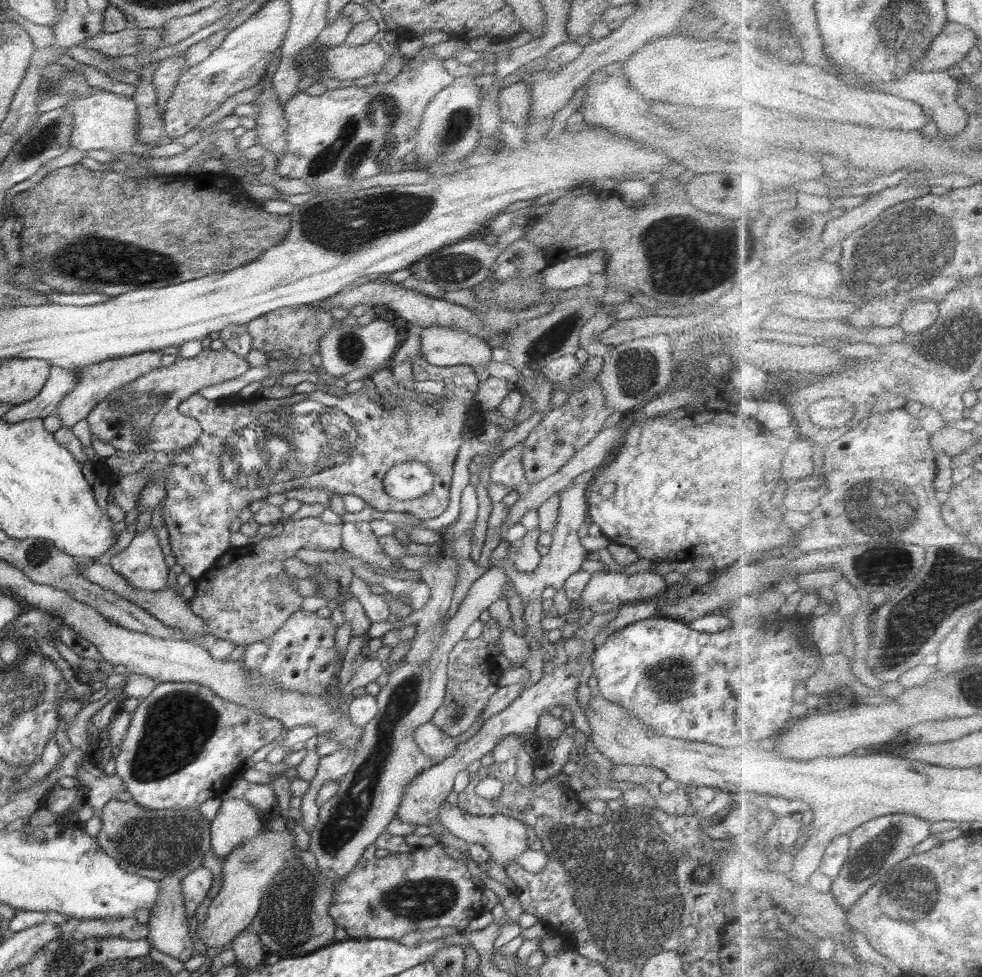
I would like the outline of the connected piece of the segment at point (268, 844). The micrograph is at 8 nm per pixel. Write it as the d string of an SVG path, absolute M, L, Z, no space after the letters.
M286 827L278 833L265 828L236 846L222 861L222 885L218 894L209 905L203 924L197 926L196 936L203 940L205 945L216 948L228 944L246 928L250 928L252 920L256 918L262 896L266 894L268 886L276 878L276 874L284 868L286 860L294 856L296 850L296 835Z

